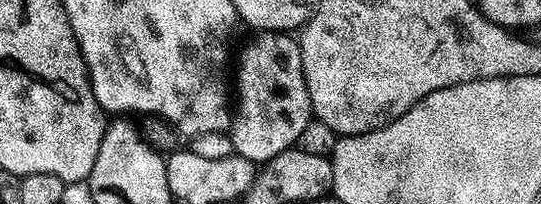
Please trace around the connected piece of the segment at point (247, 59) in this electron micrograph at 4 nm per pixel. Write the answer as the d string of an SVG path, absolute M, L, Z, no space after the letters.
M264 31L254 37L244 49L239 69L235 71L235 93L239 101L235 103L229 134L238 156L262 165L292 148L313 116L302 71L300 42L290 34Z

